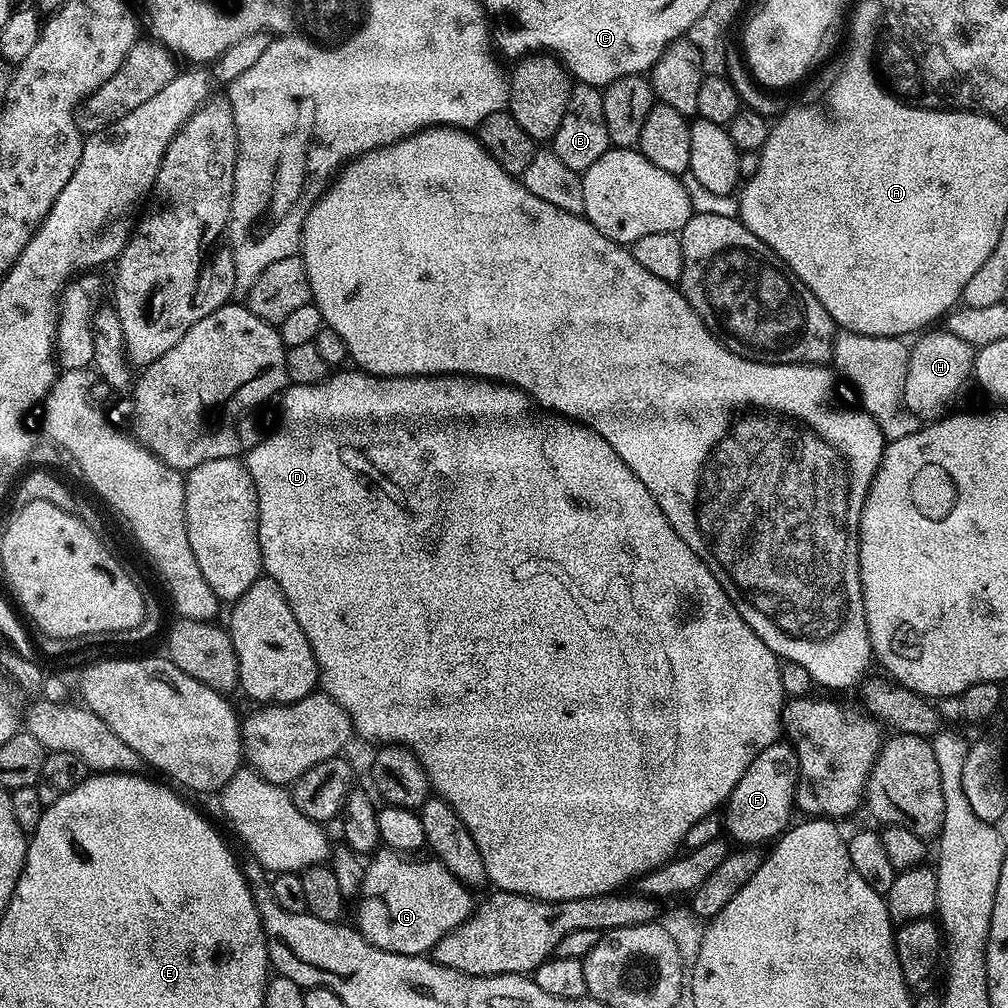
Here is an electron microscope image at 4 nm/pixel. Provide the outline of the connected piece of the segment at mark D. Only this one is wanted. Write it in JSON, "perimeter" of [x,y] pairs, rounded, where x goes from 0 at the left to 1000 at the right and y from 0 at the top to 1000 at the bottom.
{"perimeter":[[[348,367],[348,368],[349,368],[349,369],[333,369],[333,368],[330,368],[330,369],[329,369],[329,370],[328,370],[328,371],[327,371],[327,372],[326,372],[326,373],[325,373],[325,374],[324,374],[324,375],[323,375],[323,376],[321,376],[321,377],[320,377],[320,378],[319,378],[319,379],[315,379],[315,380],[314,380],[314,381],[290,381],[290,382],[289,382],[289,383],[287,383],[287,384],[285,384],[285,385],[283,385],[283,386],[282,386],[282,388],[281,388],[281,390],[280,390],[280,396],[282,396],[282,398],[280,398],[280,399],[279,399],[279,401],[278,401],[278,418],[276,418],[276,419],[275,419],[275,421],[274,421],[274,426],[272,426],[272,427],[271,427],[271,429],[270,429],[270,430],[265,430],[265,432],[263,432],[263,433],[262,433],[262,434],[261,434],[261,436],[262,436],[262,437],[263,437],[263,438],[264,438],[264,439],[265,439],[265,440],[266,440],[266,448],[253,448],[253,446],[251,446],[251,444],[250,444],[250,443],[247,443],[247,444],[246,444],[246,445],[245,445],[245,448],[244,448],[244,461],[245,461],[245,463],[246,463],[246,466],[247,466],[247,470],[248,470],[248,473],[250,473],[250,474],[251,474],[251,480],[252,480],[252,482],[253,482],[253,483],[254,483],[254,489],[255,489],[255,490],[256,490],[256,514],[257,514],[257,515],[258,515],[258,516],[259,516],[259,518],[260,518],[260,563],[261,563],[261,566],[262,566],[262,567],[263,567],[263,568],[265,568],[265,570],[268,570],[268,571],[270,571],[270,572],[271,572],[271,573],[272,573],[272,577],[276,577],[276,578],[277,578],[277,579],[278,579],[278,580],[279,580],[279,581],[280,581],[280,589],[284,589],[284,597],[288,597],[288,601],[289,601],[289,602],[290,602],[290,603],[293,603],[293,605],[294,605],[294,612],[295,612],[295,613],[296,613],[296,621],[300,621],[300,629],[304,629],[304,633],[305,633],[305,634],[306,634],[306,636],[307,636],[307,637],[308,637],[308,645],[309,645],[309,646],[310,646],[310,648],[311,648],[311,649],[312,649],[312,653],[313,653],[313,654],[313,654],[313,660],[314,660],[314,662],[315,662],[315,663],[316,663],[316,670],[315,670],[315,679],[316,679],[316,682],[317,682],[317,683],[318,683],[318,684],[319,684],[319,687],[320,687],[320,689],[323,689],[323,690],[325,690],[325,691],[326,691],[326,692],[328,692],[328,694],[330,694],[330,695],[331,695],[331,697],[333,697],[333,699],[335,699],[335,700],[336,700],[336,701],[337,701],[337,703],[338,703],[338,704],[340,704],[340,706],[341,706],[341,709],[342,709],[342,710],[344,710],[344,712],[345,712],[345,717],[346,717],[346,718],[348,718],[348,719],[349,719],[349,725],[350,725],[350,727],[352,727],[352,729],[353,729],[353,730],[354,730],[354,731],[356,731],[356,730],[358,730],[358,732],[359,732],[359,733],[361,733],[361,734],[370,734],[370,736],[371,736],[371,737],[373,737],[373,740],[400,740],[400,741],[402,741],[402,742],[405,742],[405,743],[407,743],[407,745],[409,745],[409,747],[410,747],[410,748],[411,748],[411,749],[413,749],[413,751],[414,751],[414,752],[415,752],[415,756],[416,756],[416,757],[417,757],[417,758],[418,758],[418,760],[419,760],[419,761],[421,761],[421,763],[422,763],[422,764],[423,764],[423,768],[424,768],[424,769],[425,769],[425,777],[426,777],[426,779],[427,779],[427,782],[428,782],[428,785],[429,785],[429,786],[430,786],[430,787],[432,787],[432,789],[433,789],[433,790],[434,790],[434,791],[436,791],[436,793],[438,793],[438,794],[440,794],[440,795],[441,795],[441,796],[442,796],[442,797],[444,797],[444,799],[446,799],[446,801],[448,801],[448,803],[449,803],[449,804],[451,804],[451,805],[452,805],[452,807],[453,807],[453,808],[454,808],[454,812],[458,812],[458,815],[459,815],[459,816],[460,816],[460,818],[461,818],[461,819],[462,819],[462,823],[466,823],[466,831],[470,831],[470,839],[474,839],[474,847],[478,847],[478,851],[479,851],[479,852],[480,852],[480,854],[481,854],[481,855],[482,855],[482,867],[483,867],[483,868],[484,868],[484,872],[485,872],[485,874],[487,874],[487,876],[488,876],[488,877],[489,877],[489,878],[490,878],[490,877],[491,877],[491,876],[492,876],[492,878],[491,878],[491,880],[492,880],[492,881],[493,881],[493,882],[495,882],[495,884],[498,884],[498,885],[509,885],[509,886],[510,886],[510,887],[518,887],[518,888],[519,888],[519,889],[528,889],[528,890],[530,890],[530,892],[531,892],[531,893],[564,893],[564,892],[565,892],[565,891],[585,891],[585,890],[586,890],[586,889],[596,889],[596,888],[597,888],[597,887],[601,887],[601,886],[602,886],[602,885],[609,885],[609,884],[612,884],[612,883],[615,883],[615,882],[618,882],[618,881],[619,881],[619,880],[620,880],[620,879],[623,879],[623,878],[619,878],[619,879],[618,879],[618,877],[623,877],[623,876],[625,876],[625,875],[626,875],[626,873],[631,873],[631,872],[632,872],[632,873],[631,873],[631,874],[634,874],[634,873],[635,873],[635,872],[636,872],[636,871],[638,871],[638,870],[640,870],[640,869],[642,869],[642,868],[643,868],[643,866],[644,866],[644,865],[648,865],[648,863],[650,863],[650,861],[656,861],[656,860],[657,860],[657,858],[658,858],[658,857],[662,857],[662,856],[663,856],[663,854],[664,854],[664,853],[666,853],[666,852],[668,852],[668,850],[670,850],[670,849],[671,849],[671,848],[672,848],[672,846],[674,846],[674,845],[675,845],[675,844],[676,844],[676,841],[677,841],[677,838],[678,838],[678,837],[679,837],[679,832],[680,832],[680,831],[681,831],[681,827],[682,827],[682,826],[683,826],[683,824],[684,824],[684,823],[685,823],[685,819],[688,819],[688,815],[692,815],[692,812],[700,812],[700,808],[704,808],[704,807],[705,807],[705,806],[708,806],[708,805],[711,805],[711,803],[713,803],[713,802],[714,802],[714,801],[715,801],[715,799],[717,799],[717,798],[718,798],[718,797],[719,797],[719,795],[721,795],[721,792],[722,792],[722,790],[723,790],[723,788],[724,788],[724,787],[725,787],[725,786],[726,786],[726,785],[727,785],[727,784],[728,784],[728,780],[732,780],[732,772],[736,772],[736,768],[740,768],[740,760],[744,760],[744,756],[745,756],[745,755],[746,755],[746,753],[748,753],[748,751],[750,751],[750,747],[751,747],[751,746],[755,746],[755,745],[756,745],[756,744],[760,744],[760,740],[764,740],[764,739],[765,739],[765,738],[768,738],[768,737],[771,737],[771,735],[773,735],[773,734],[774,734],[774,733],[775,733],[775,730],[776,730],[776,707],[777,707],[777,705],[778,705],[778,700],[779,700],[779,697],[780,697],[780,689],[779,689],[779,688],[778,688],[778,685],[777,685],[777,681],[776,681],[776,677],[775,677],[775,676],[774,676],[774,665],[775,665],[775,660],[776,660],[776,659],[775,659],[775,656],[774,656],[774,655],[773,655],[773,654],[772,654],[772,652],[771,652],[771,651],[770,651],[770,650],[768,650],[768,649],[767,649],[767,648],[766,648],[766,647],[765,647],[765,646],[764,646],[764,644],[763,644],[763,643],[762,643],[762,642],[761,642],[761,641],[760,641],[760,637],[756,637],[756,633],[755,633],[755,632],[754,632],[754,631],[753,631],[753,630],[752,630],[752,629],[748,629],[748,625],[747,625],[747,624],[746,624],[746,623],[745,623],[745,621],[744,621],[744,620],[742,620],[742,619],[741,619],[741,618],[740,618],[740,617],[739,617],[739,615],[738,615],[738,614],[737,614],[737,613],[736,613],[736,609],[735,609],[735,608],[734,608],[734,607],[733,607],[733,605],[732,605],[732,604],[731,604],[731,603],[730,603],[730,601],[729,601],[729,598],[728,598],[728,596],[726,596],[726,594],[724,594],[724,593],[723,593],[723,592],[722,592],[722,588],[721,588],[721,587],[719,587],[719,585],[718,585],[718,582],[717,582],[717,581],[716,581],[716,580],[715,580],[715,579],[714,579],[714,578],[713,578],[713,577],[712,577],[712,573],[711,573],[711,572],[710,572],[710,571],[709,571],[709,569],[708,569],[708,568],[706,568],[706,564],[705,564],[705,563],[703,563],[703,561],[702,561],[702,560],[701,560],[701,559],[699,559],[699,557],[696,557],[696,556],[694,556],[694,555],[693,555],[693,554],[692,554],[692,550],[688,550],[688,546],[685,546],[685,542],[681,542],[681,538],[680,538],[680,537],[679,537],[679,536],[678,536],[678,535],[677,535],[677,533],[675,533],[675,532],[674,532],[674,530],[673,530],[673,529],[672,529],[672,528],[671,528],[671,527],[670,527],[670,526],[669,526],[669,522],[665,522],[665,518],[664,518],[664,517],[663,517],[663,515],[662,515],[662,514],[661,514],[661,510],[657,510],[657,506],[656,506],[656,505],[655,505],[655,503],[654,503],[654,502],[653,502],[653,498],[652,498],[652,497],[651,497],[651,495],[650,495],[650,494],[649,494],[649,490],[645,490],[645,486],[641,486],[641,482],[637,482],[637,478],[636,478],[636,477],[635,477],[635,475],[634,475],[634,474],[632,474],[632,472],[631,472],[631,471],[630,471],[630,470],[629,470],[629,466],[625,466],[625,462],[621,462],[621,458],[617,458],[617,454],[613,454],[613,450],[612,450],[612,449],[611,449],[611,447],[610,447],[610,446],[609,446],[609,442],[605,442],[605,438],[601,438],[601,435],[597,435],[597,434],[596,434],[596,433],[595,433],[595,432],[593,432],[593,431],[592,431],[592,429],[590,429],[590,428],[589,428],[589,426],[587,426],[587,425],[582,425],[582,424],[581,424],[581,422],[579,422],[579,421],[572,421],[572,420],[571,420],[571,418],[569,418],[569,417],[564,417],[564,416],[563,416],[563,414],[563,414],[563,413],[557,413],[557,412],[555,412],[555,411],[549,411],[549,410],[547,410],[547,409],[545,409],[545,408],[543,408],[543,407],[541,407],[541,406],[539,406],[539,405],[537,405],[537,404],[536,404],[536,402],[535,402],[535,401],[533,401],[533,400],[532,400],[532,398],[531,398],[531,397],[529,397],[529,396],[528,396],[528,394],[527,394],[527,393],[525,393],[525,392],[524,392],[524,390],[522,390],[522,389],[520,389],[520,388],[518,388],[518,386],[517,386],[517,385],[513,385],[513,384],[512,384],[512,382],[511,382],[511,381],[498,381],[498,380],[496,380],[496,378],[494,378],[494,377],[482,377],[482,376],[480,376],[480,374],[479,374],[479,373],[454,373],[454,372],[450,372],[450,373],[369,373],[369,372],[368,372],[368,371],[367,371],[367,370],[366,370],[366,369],[358,369],[358,368],[356,368],[356,367]]]}

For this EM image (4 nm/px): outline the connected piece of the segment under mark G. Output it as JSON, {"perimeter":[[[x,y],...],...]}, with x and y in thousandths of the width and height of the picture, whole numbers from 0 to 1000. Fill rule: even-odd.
{"perimeter":[[[377,843],[362,856],[351,921],[372,940],[404,948],[428,945],[439,929],[467,907],[469,886],[436,853],[424,852],[413,854],[396,845]]]}

